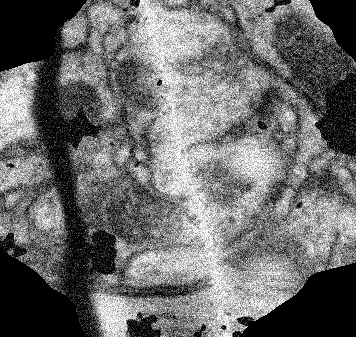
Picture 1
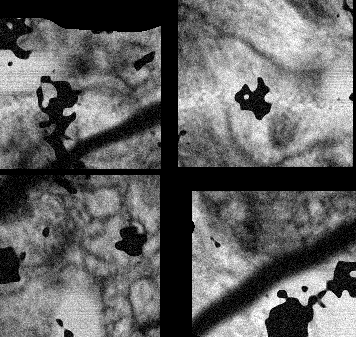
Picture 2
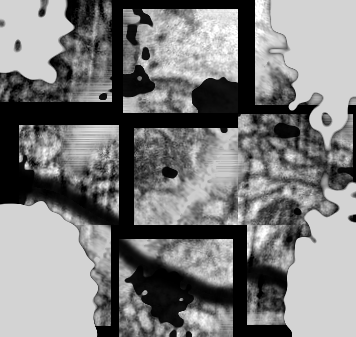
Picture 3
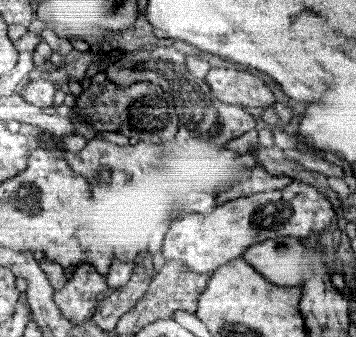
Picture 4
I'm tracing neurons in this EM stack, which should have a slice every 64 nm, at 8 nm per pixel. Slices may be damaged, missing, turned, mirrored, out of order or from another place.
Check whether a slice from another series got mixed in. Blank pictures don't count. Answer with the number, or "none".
none

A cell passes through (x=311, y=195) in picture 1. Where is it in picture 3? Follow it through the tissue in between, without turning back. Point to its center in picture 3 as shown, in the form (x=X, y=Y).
(x=95, y=63)

